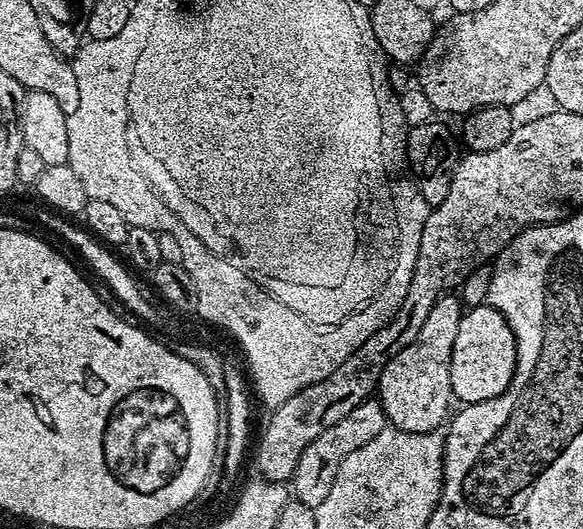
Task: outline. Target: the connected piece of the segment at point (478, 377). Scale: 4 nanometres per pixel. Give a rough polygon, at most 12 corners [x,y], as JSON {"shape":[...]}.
{"shape":[[485,303],[461,316],[450,355],[464,405],[508,389],[516,366],[510,323]]}

